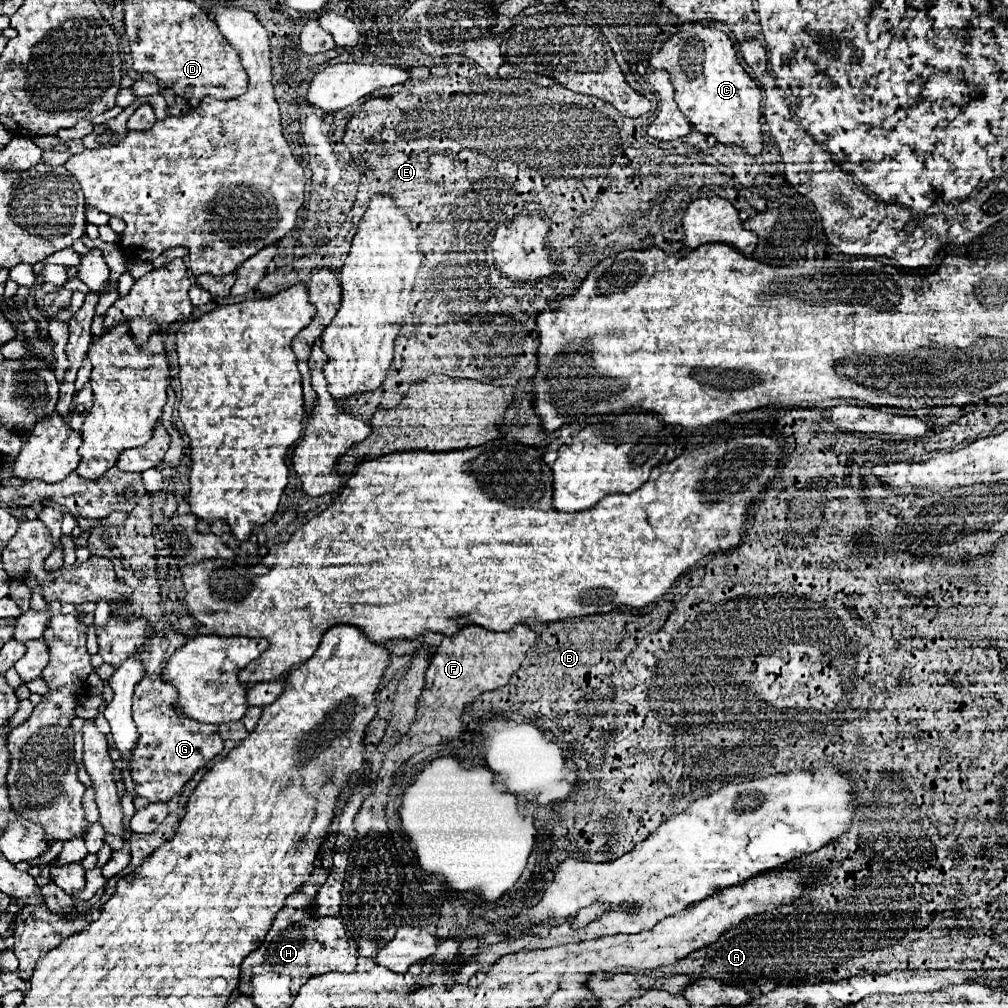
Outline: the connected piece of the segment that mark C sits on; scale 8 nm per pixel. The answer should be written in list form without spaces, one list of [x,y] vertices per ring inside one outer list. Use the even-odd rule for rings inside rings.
[[[693,23],[685,31],[671,35],[649,63],[671,73],[675,103],[697,131],[713,135],[719,143],[739,145],[749,155],[761,153],[761,91],[737,61],[733,41],[725,31],[715,25]]]

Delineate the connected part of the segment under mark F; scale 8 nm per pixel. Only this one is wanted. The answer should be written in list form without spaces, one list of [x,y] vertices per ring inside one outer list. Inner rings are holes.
[[[469,623],[461,627],[455,635],[445,637],[437,647],[425,675],[425,689],[417,701],[417,715],[407,735],[409,743],[417,741],[417,745],[411,745],[409,751],[415,753],[429,745],[437,745],[441,741],[451,741],[459,737],[463,707],[473,703],[483,691],[507,685],[509,677],[519,669],[525,657],[525,647],[529,651],[535,645],[535,641],[537,635],[525,623],[519,623],[505,633],[487,631],[475,623]]]

